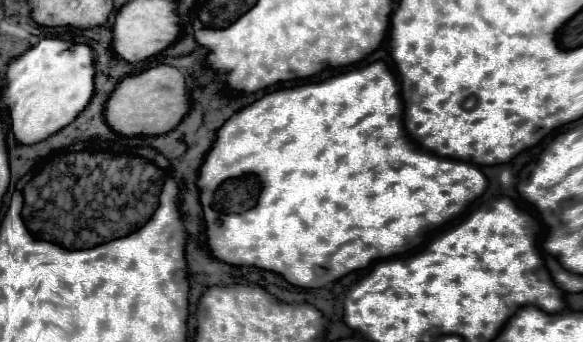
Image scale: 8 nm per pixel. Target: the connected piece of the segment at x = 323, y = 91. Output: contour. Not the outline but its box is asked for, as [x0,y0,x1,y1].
[196,62,486,288]

